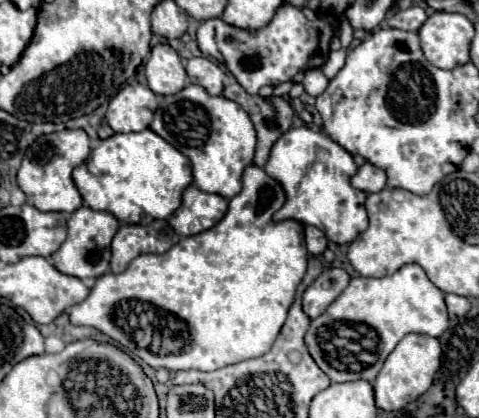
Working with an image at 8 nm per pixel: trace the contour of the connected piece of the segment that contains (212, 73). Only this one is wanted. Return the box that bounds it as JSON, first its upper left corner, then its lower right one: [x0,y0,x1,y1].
[186,57,224,95]

